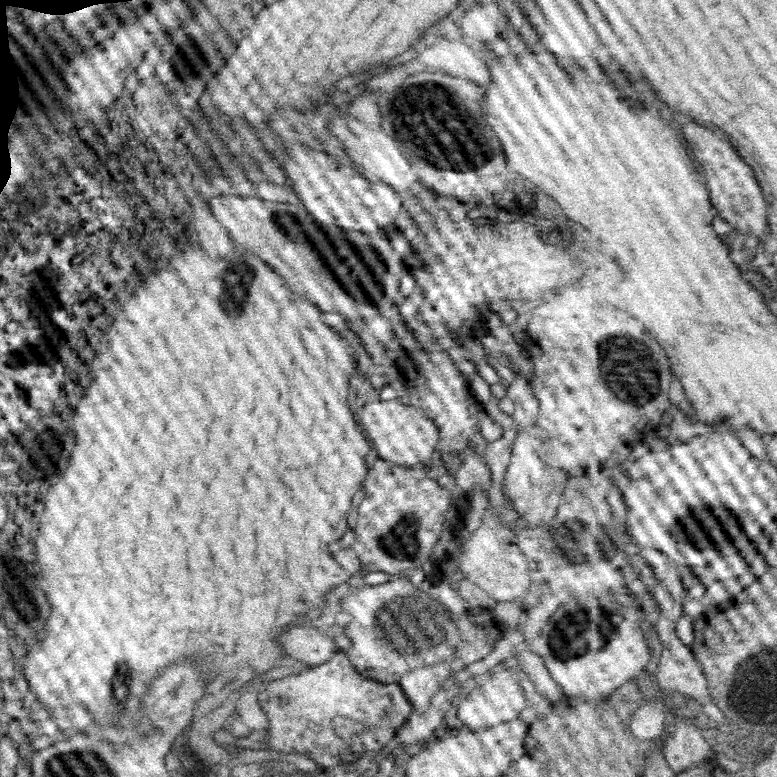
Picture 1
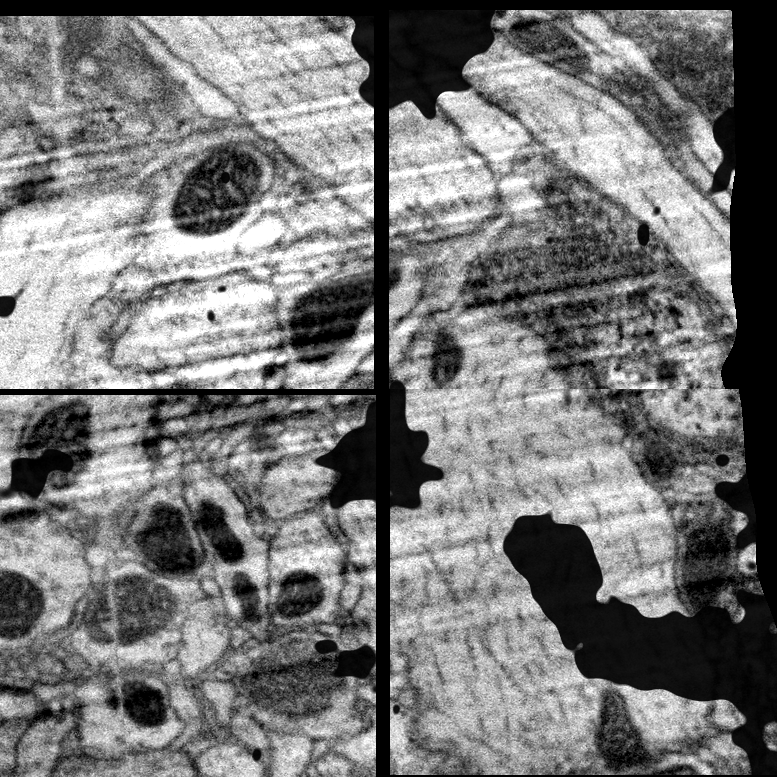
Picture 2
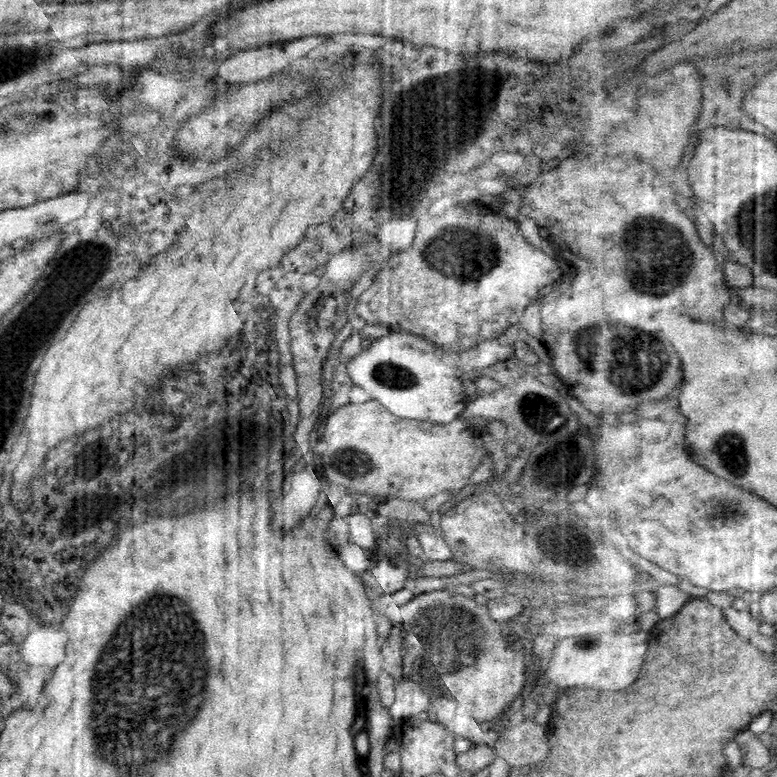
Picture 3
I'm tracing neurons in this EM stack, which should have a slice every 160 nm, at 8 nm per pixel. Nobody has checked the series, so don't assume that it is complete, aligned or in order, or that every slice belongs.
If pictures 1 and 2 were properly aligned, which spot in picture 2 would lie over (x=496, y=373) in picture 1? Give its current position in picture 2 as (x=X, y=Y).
(x=191, y=432)

